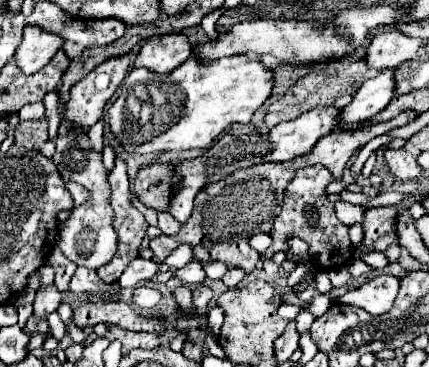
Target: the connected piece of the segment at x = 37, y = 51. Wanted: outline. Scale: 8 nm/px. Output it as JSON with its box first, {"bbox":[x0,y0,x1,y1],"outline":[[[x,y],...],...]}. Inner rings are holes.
{"bbox":[16,26,64,74],"outline":[[[26,26],[24,28],[24,40],[20,44],[20,50],[16,50],[16,64],[24,70],[24,74],[34,74],[40,68],[44,68],[58,50],[62,50],[64,38],[46,32],[40,26]]]}

